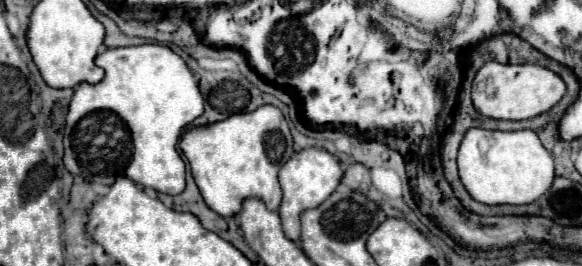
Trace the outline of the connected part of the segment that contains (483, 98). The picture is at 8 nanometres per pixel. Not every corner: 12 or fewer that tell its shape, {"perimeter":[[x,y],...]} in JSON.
{"perimeter":[[486,62],[474,108],[492,120],[526,120],[566,94],[538,64]]}

